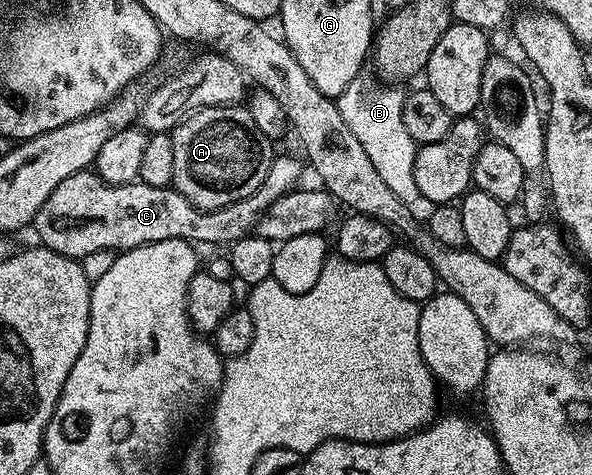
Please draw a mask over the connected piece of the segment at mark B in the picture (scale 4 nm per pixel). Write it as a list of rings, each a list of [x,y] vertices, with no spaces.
[[[356,76],[354,82],[350,82],[350,86],[338,97],[336,105],[342,118],[346,118],[346,126],[354,130],[354,138],[362,142],[362,150],[366,150],[370,162],[374,162],[382,182],[386,182],[386,186],[390,186],[390,190],[394,190],[394,194],[398,194],[404,204],[415,205],[415,200],[421,199],[418,185],[414,182],[414,158],[418,146],[402,123],[405,93],[396,89],[399,87],[377,83],[369,76]]]

